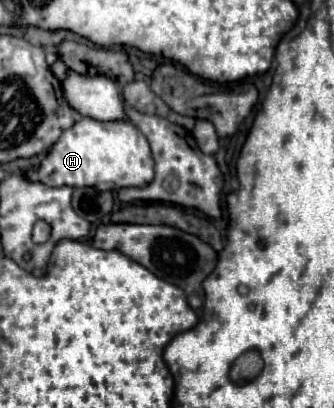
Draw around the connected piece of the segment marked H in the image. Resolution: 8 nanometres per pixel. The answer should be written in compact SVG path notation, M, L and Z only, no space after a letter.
M82 118L58 138L36 168L26 168L24 176L30 182L44 182L48 186L118 190L124 186L146 186L154 178L154 160L150 156L148 140L128 120L96 122L94 118Z

